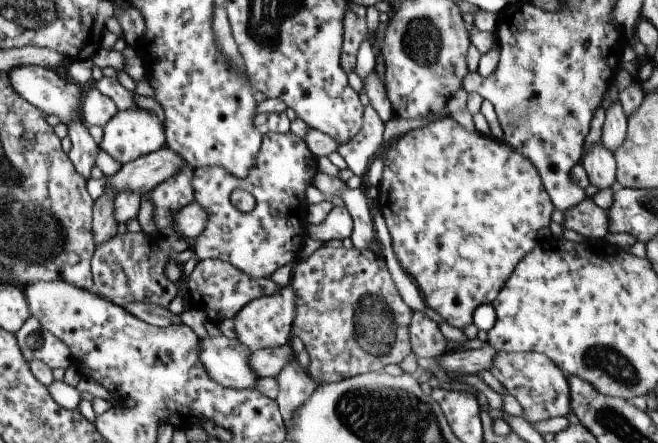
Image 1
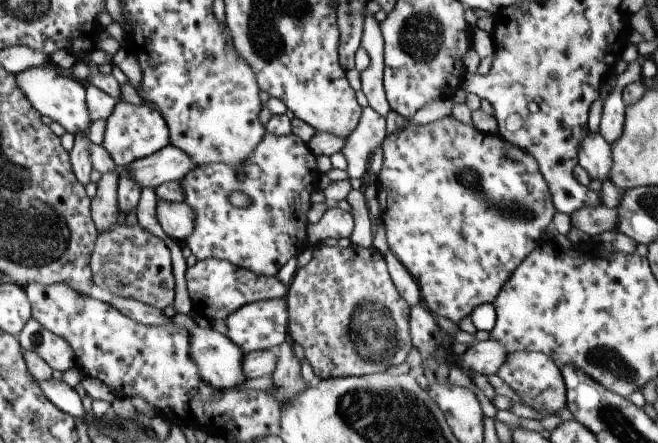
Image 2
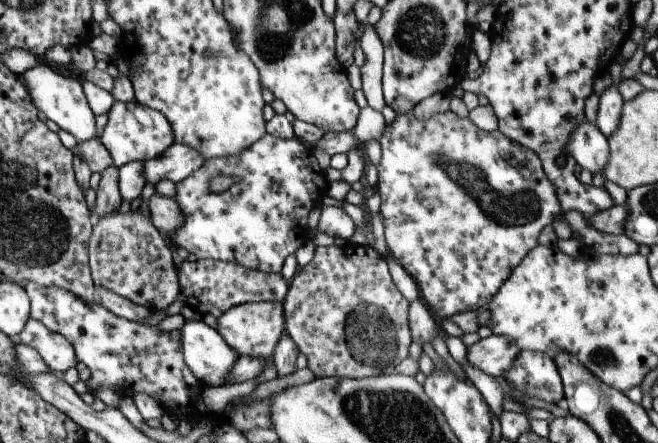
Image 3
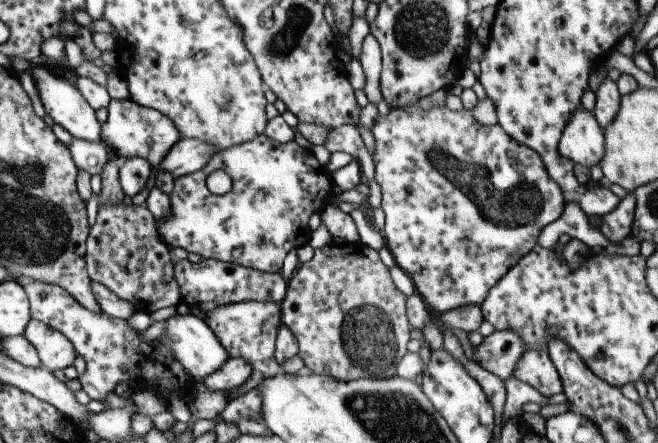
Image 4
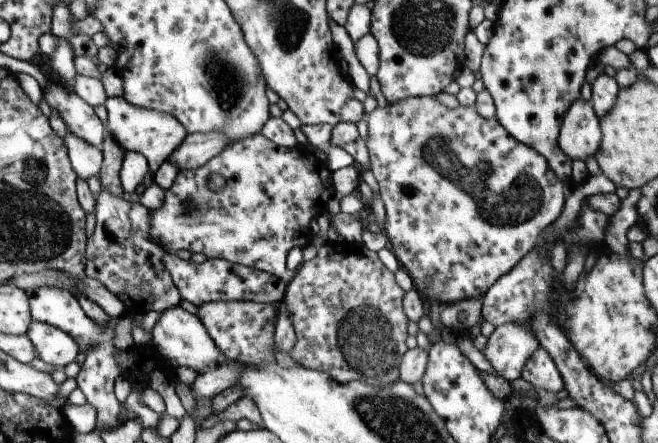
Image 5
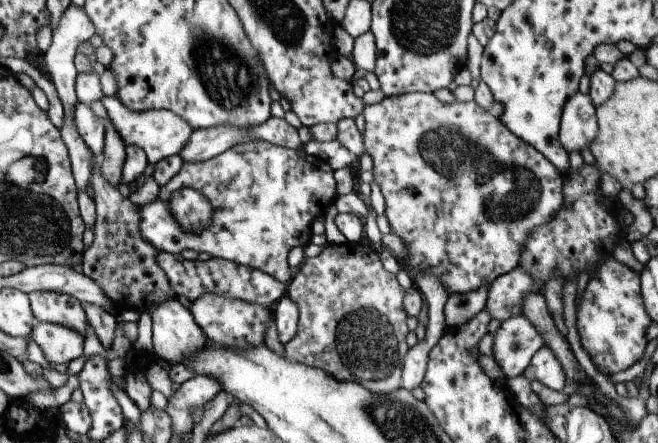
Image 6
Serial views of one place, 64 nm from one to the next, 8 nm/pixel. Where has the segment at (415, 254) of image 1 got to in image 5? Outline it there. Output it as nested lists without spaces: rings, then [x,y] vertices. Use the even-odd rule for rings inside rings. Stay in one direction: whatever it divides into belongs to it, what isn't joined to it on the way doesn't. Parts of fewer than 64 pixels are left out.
[[[408,97],[395,103],[387,103],[383,108],[376,106],[368,114],[364,112],[362,120],[367,125],[365,149],[368,153],[368,170],[377,181],[383,207],[385,222],[381,229],[388,238],[387,247],[391,250],[398,264],[411,278],[415,291],[427,300],[435,299],[440,306],[460,299],[481,298],[483,294],[501,276],[507,274],[537,244],[548,228],[560,216],[564,206],[565,186],[548,168],[547,162],[533,148],[514,140],[496,118],[485,119],[479,116],[473,105],[459,105],[452,110],[439,104],[435,97]]]

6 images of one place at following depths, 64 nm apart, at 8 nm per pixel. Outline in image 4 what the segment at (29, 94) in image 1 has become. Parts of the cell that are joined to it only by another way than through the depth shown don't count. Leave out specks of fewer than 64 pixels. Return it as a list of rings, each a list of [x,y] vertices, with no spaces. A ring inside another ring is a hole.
[[[40,67],[30,69],[28,73],[34,81],[41,105],[45,109],[45,113],[53,119],[53,123],[59,124],[72,138],[80,139],[84,143],[101,142],[101,125],[97,122],[94,111],[75,89],[75,86],[69,84],[67,80],[53,76]]]

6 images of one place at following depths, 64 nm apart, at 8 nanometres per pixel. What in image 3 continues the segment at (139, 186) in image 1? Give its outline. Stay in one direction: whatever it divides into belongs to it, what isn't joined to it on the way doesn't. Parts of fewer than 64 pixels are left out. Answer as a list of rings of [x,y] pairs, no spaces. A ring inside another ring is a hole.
[[[172,143],[160,156],[143,163],[144,180],[155,185],[160,179],[174,184],[184,180],[204,164],[198,151],[180,143]]]

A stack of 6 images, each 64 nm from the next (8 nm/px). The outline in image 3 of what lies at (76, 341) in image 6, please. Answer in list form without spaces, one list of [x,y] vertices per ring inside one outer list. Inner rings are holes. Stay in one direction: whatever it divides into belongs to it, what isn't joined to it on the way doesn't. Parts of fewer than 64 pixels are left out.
[[[29,318],[16,338],[22,344],[33,348],[51,373],[55,371],[64,373],[76,365],[77,361],[71,344],[58,333],[50,332],[37,320]]]

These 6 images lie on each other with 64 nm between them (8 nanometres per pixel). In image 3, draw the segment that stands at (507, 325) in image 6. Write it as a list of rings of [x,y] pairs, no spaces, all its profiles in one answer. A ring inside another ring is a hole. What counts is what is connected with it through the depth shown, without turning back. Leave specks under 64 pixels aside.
[[[495,334],[466,348],[468,363],[494,378],[507,373],[519,352],[510,339]]]

